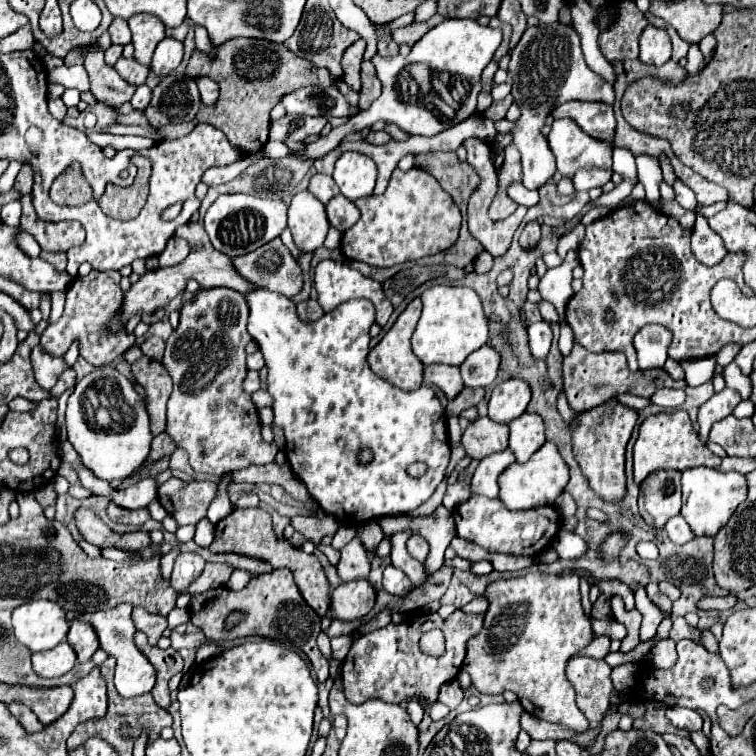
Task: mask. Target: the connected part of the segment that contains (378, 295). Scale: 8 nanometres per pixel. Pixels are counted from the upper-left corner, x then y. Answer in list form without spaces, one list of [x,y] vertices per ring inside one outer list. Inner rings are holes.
[[[331,259],[321,261],[317,265],[317,269],[315,269],[315,279],[313,281],[315,281],[315,289],[317,289],[317,301],[319,301],[319,305],[323,307],[325,313],[333,311],[335,307],[339,307],[341,303],[345,303],[349,299],[369,299],[375,305],[375,321],[381,327],[387,323],[387,319],[393,313],[393,307],[387,301],[387,297],[385,297],[385,293],[381,289],[381,283],[371,281],[369,277],[361,275],[359,271],[355,271],[355,269],[351,269],[351,267],[343,265],[343,263],[337,263],[337,261],[331,261]]]

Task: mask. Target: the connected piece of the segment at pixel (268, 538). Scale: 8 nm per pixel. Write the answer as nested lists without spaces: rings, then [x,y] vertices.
[[[249,507],[249,509],[233,509],[225,519],[221,519],[215,525],[215,539],[209,545],[211,551],[233,551],[233,545],[239,545],[239,553],[253,555],[253,558],[265,560],[273,569],[287,567],[295,575],[295,583],[303,595],[303,599],[317,611],[317,615],[325,617],[329,609],[329,591],[331,583],[317,559],[315,553],[307,555],[301,551],[301,547],[294,546],[289,538],[279,539],[273,530],[272,518],[261,507]]]

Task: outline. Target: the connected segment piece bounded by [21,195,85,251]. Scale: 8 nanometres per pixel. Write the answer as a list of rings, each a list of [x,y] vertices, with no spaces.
[[[23,195],[21,203],[23,203],[21,229],[31,233],[43,251],[67,251],[85,241],[85,229],[79,225],[79,221],[47,223],[37,217],[31,205],[31,195]]]

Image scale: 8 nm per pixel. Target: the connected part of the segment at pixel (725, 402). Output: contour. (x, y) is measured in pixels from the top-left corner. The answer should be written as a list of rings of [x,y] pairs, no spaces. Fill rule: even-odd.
[[[723,389],[721,393],[715,393],[705,405],[701,405],[699,409],[699,439],[703,443],[707,443],[709,439],[709,431],[713,427],[713,423],[725,419],[727,415],[731,415],[731,411],[735,409],[735,405],[741,401],[741,395],[733,389]]]

